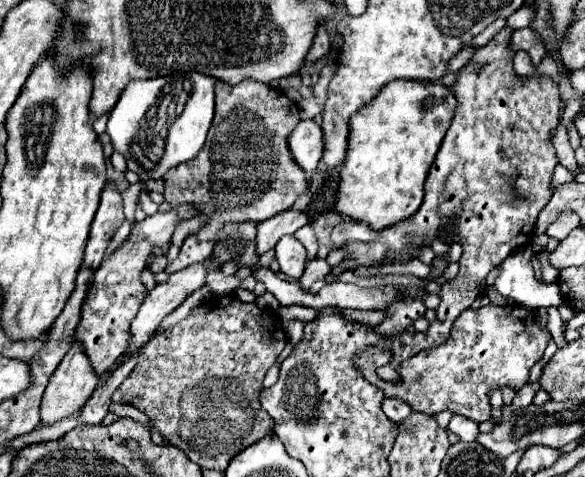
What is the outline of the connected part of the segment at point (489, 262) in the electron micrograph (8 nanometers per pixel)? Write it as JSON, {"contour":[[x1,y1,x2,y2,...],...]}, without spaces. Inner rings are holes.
{"contour":[[504,27,500,29,484,47,476,47,470,61,460,69,456,83,452,85,452,93,458,101,456,113,452,119,452,125,442,141,442,147,436,155,436,161,428,173,426,179,426,197,420,209,410,217,404,219,380,233,374,241,362,243,362,241,346,241,346,257,342,259,342,267,346,271,356,271,358,267,380,267,386,265,386,259,392,259,390,263,408,263,418,259,416,251,422,247,428,247,434,239,452,239,462,245,462,257,460,257,460,273,456,279,444,283,440,287,440,305,436,307,436,321,424,331,424,333,408,333,396,337,394,341,394,359,384,369,396,369,402,355,416,355,426,347,440,345,450,335,450,327,454,319,468,309,474,299,484,291,486,287,486,275,498,267,508,255,516,253,520,247,532,243,536,219,540,211,548,205,548,199,554,193,552,187,552,175,554,167,560,163,556,149,552,145,552,131,560,123,560,89,558,83,546,75,528,75,520,77,514,71,514,51,510,51,510,39,512,29]]}

